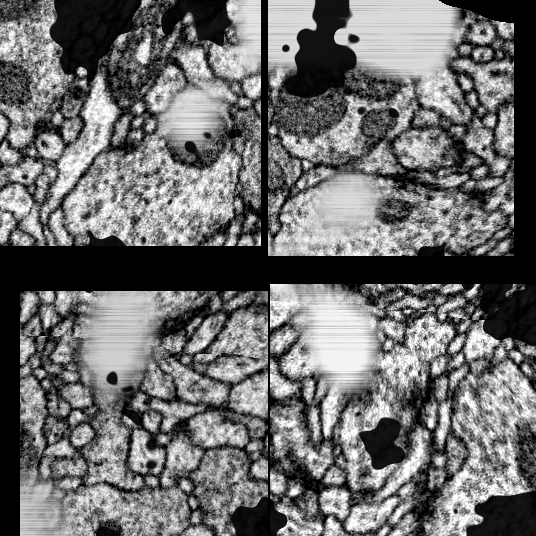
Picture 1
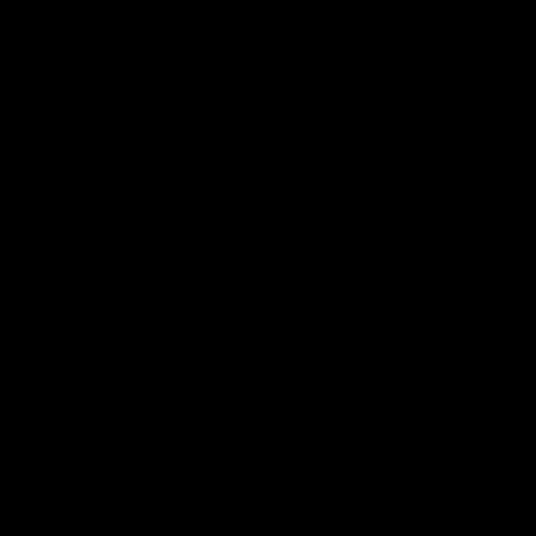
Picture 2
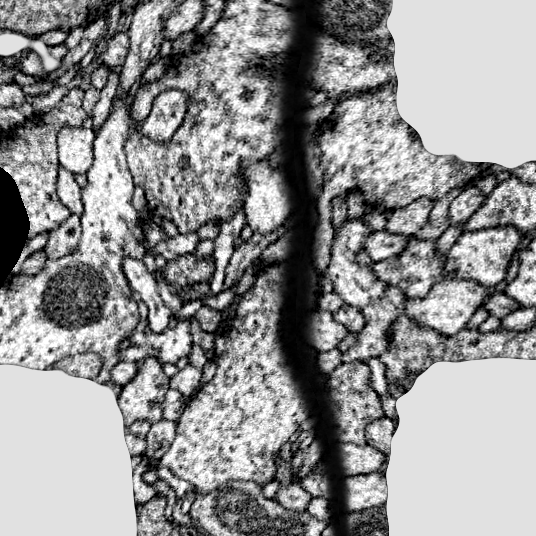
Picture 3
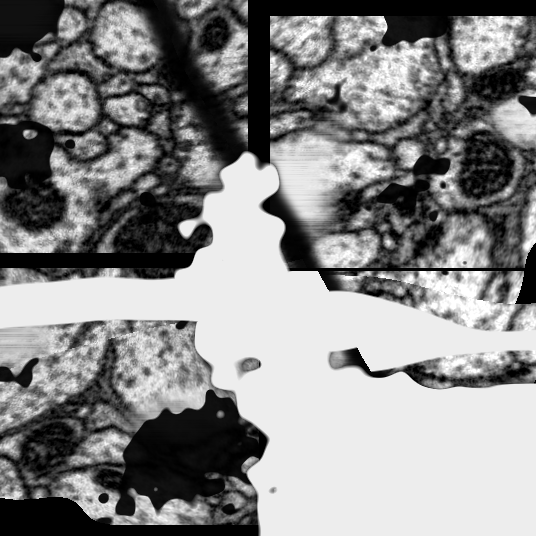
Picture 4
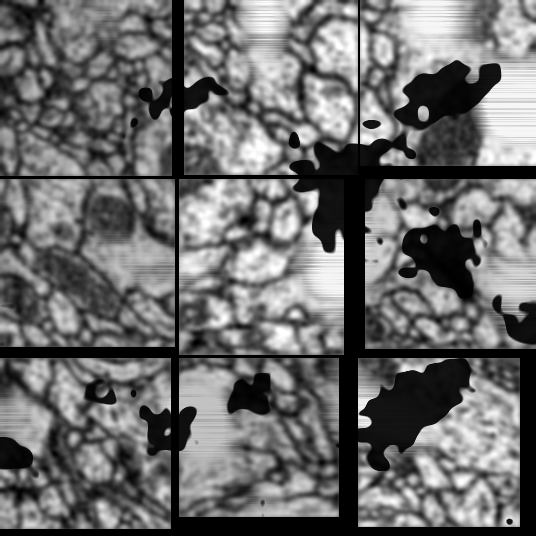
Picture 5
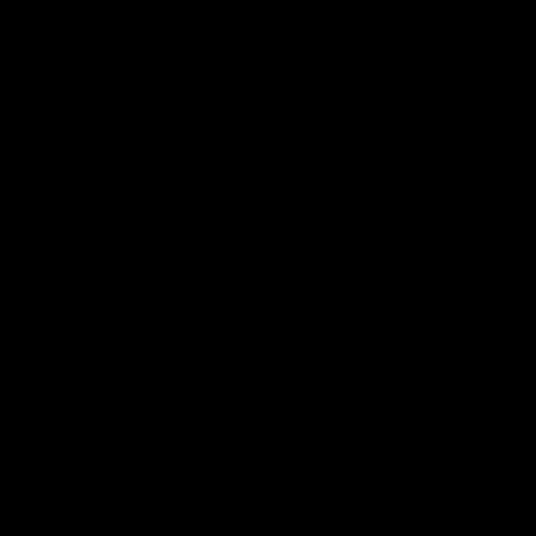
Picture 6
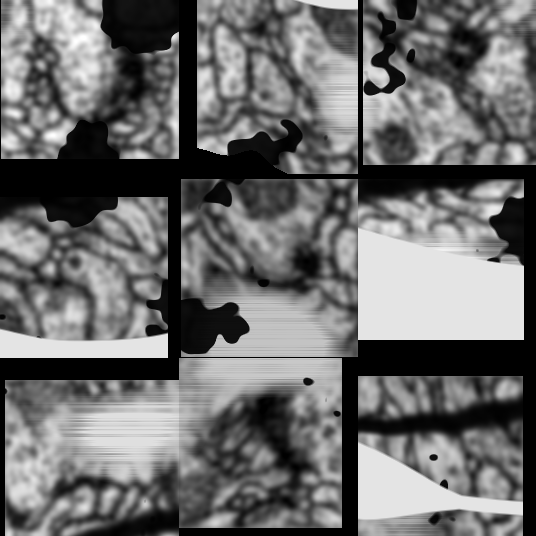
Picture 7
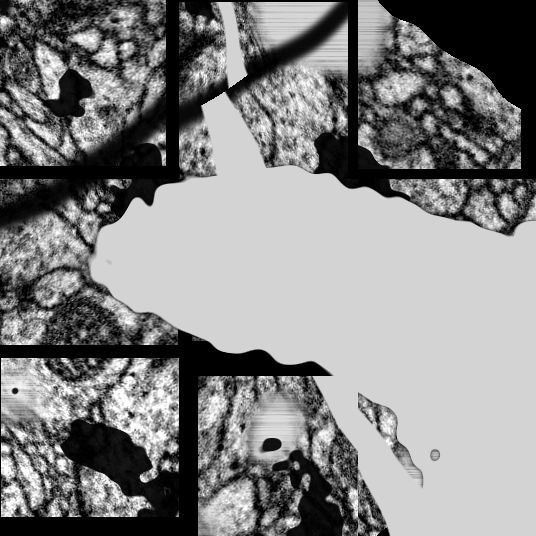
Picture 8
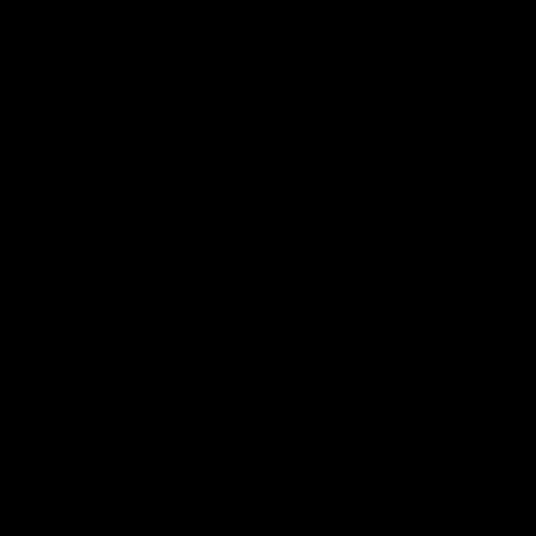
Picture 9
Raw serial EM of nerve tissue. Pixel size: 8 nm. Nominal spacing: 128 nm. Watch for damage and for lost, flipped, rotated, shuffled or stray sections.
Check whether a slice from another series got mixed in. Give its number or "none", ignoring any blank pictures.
4

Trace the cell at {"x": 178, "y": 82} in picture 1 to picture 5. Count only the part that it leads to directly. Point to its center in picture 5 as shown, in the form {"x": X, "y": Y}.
{"x": 92, "y": 461}

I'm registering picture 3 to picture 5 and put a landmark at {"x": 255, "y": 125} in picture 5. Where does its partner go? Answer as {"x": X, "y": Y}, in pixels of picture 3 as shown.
{"x": 473, "y": 186}

